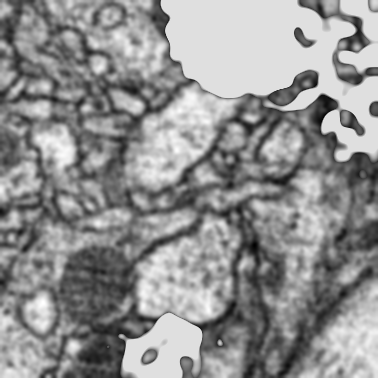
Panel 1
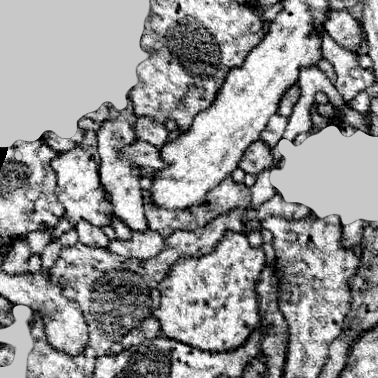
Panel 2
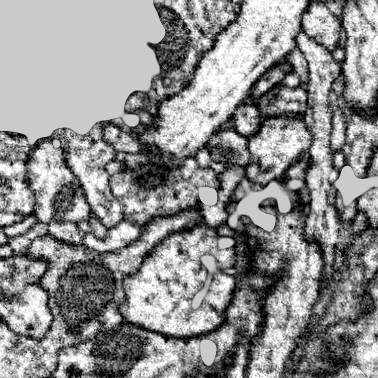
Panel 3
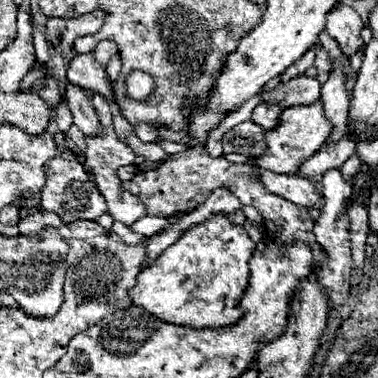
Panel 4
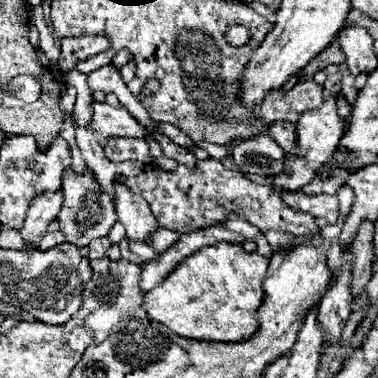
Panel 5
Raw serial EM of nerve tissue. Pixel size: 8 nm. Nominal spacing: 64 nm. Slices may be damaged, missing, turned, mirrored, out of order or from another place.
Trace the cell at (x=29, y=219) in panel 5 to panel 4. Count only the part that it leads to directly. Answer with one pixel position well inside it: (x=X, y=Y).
(x=10, y=215)

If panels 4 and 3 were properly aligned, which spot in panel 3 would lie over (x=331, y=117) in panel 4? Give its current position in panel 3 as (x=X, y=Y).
(x=316, y=121)

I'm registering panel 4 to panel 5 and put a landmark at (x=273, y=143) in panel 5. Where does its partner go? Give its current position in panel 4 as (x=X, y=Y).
(x=263, y=128)

